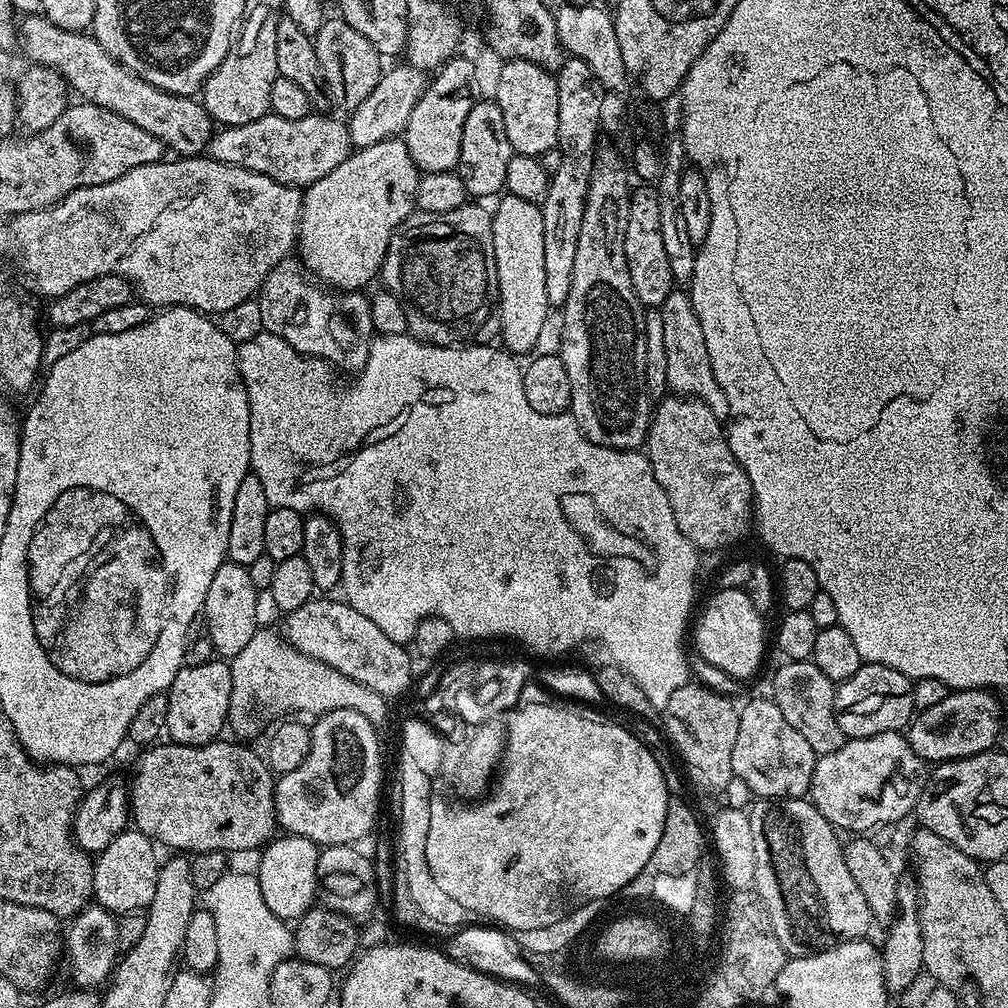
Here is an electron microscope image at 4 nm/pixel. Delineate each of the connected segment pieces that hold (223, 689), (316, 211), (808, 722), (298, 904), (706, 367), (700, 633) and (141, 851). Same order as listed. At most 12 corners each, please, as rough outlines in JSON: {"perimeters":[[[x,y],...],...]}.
{"perimeters":[[[181,667],[167,739],[213,743],[228,724],[232,669]],[[403,139],[353,151],[308,185],[303,267],[364,290],[414,211]],[[811,659],[770,676],[771,699],[817,757],[846,738],[837,685]],[[280,834],[259,853],[266,906],[296,922],[318,896],[320,848]],[[691,295],[659,306],[673,393],[728,416]],[[721,587],[696,624],[712,668],[744,680],[764,656],[764,620]],[[125,830],[94,860],[92,895],[113,914],[154,902],[153,841]]]}

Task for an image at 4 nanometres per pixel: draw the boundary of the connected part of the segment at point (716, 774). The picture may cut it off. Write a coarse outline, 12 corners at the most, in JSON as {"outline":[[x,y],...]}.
{"outline":[[689,682],[662,709],[687,777],[725,791],[739,709]]}

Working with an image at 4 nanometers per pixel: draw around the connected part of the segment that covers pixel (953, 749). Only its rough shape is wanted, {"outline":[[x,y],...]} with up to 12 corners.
{"outline":[[949,691],[906,732],[925,762],[989,751],[1001,701]]}

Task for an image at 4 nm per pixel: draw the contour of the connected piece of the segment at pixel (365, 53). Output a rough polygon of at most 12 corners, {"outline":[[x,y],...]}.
{"outline":[[343,18],[314,38],[326,92],[338,107],[366,102],[382,57]]}

